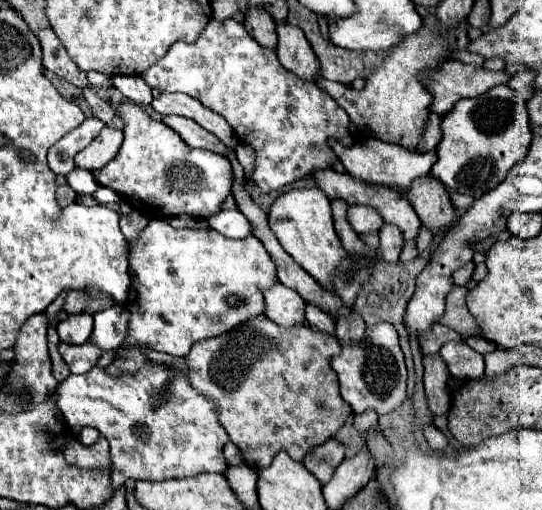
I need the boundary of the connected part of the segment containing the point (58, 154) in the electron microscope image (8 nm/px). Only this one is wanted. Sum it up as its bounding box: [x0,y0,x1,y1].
[49,117,105,175]

